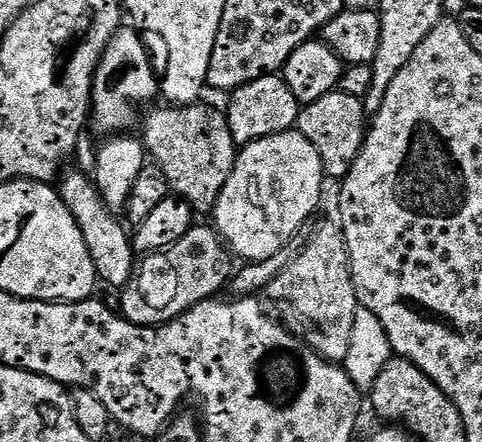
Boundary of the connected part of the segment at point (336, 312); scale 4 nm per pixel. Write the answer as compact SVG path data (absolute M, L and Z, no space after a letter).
M340 223L321 224L313 232L313 237L304 241L303 247L290 264L259 293L261 306L266 316L277 321L286 331L292 333L317 355L329 362L344 361L351 346L351 326L355 326L355 314L358 310L357 295L349 269L347 242L341 232Z

